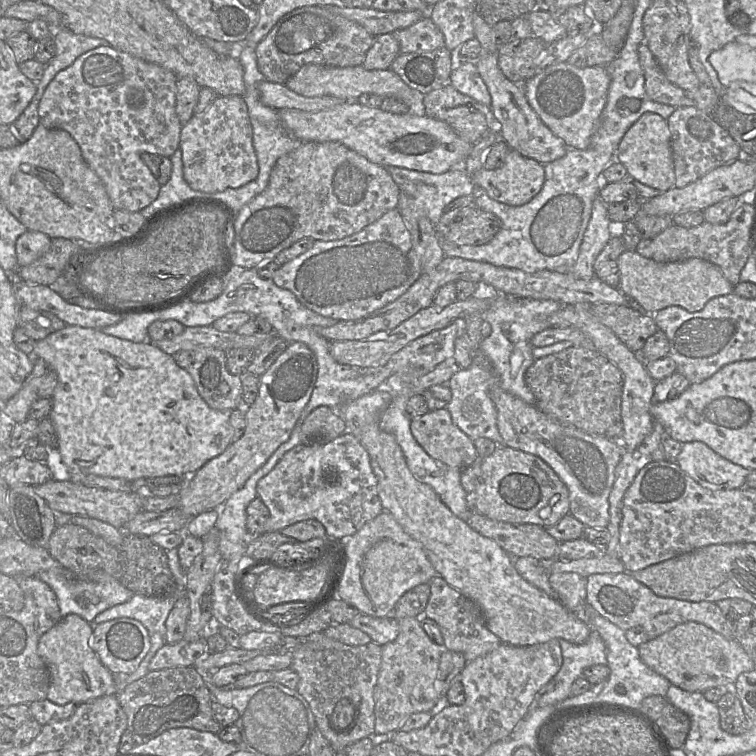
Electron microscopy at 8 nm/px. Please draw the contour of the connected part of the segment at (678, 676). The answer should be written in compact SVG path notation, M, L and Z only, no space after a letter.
M697 622L679 624L671 630L648 639L638 647L641 660L653 671L665 677L670 684L685 691L701 692L720 686L729 685L736 681L744 672L755 669L755 664L735 639L727 639L711 628Z

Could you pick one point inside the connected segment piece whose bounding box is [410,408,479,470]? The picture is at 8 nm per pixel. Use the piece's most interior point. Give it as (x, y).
(434, 432)

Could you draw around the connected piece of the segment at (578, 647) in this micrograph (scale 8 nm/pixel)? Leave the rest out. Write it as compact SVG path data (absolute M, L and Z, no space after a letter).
M592 629L583 644L573 644L558 639L563 662L559 672L554 676L555 687L542 695L536 702L537 707L558 704L570 697L573 682L582 676L583 670L595 664L607 665L606 647L600 634Z

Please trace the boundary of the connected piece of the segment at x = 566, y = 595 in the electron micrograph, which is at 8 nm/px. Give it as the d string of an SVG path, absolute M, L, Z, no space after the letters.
M551 573L549 583L558 594L558 600L571 612L586 605L586 578L577 573Z

